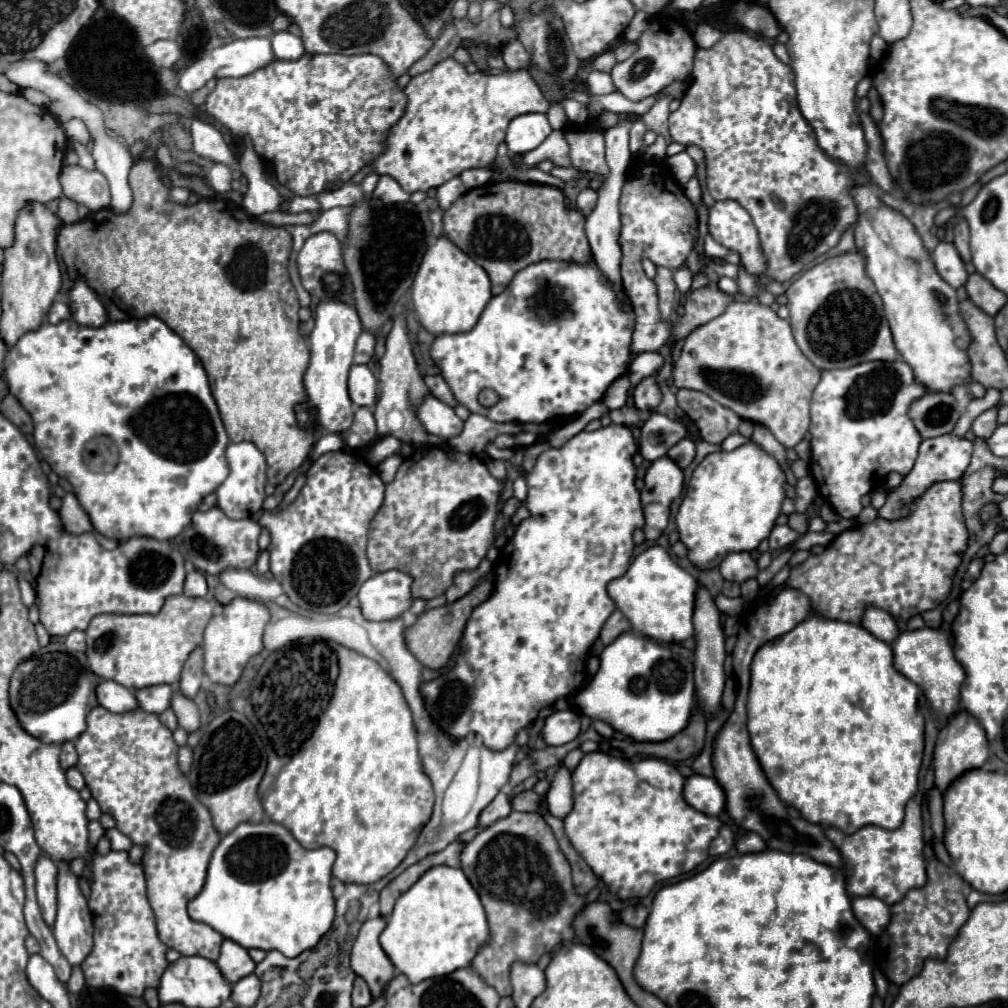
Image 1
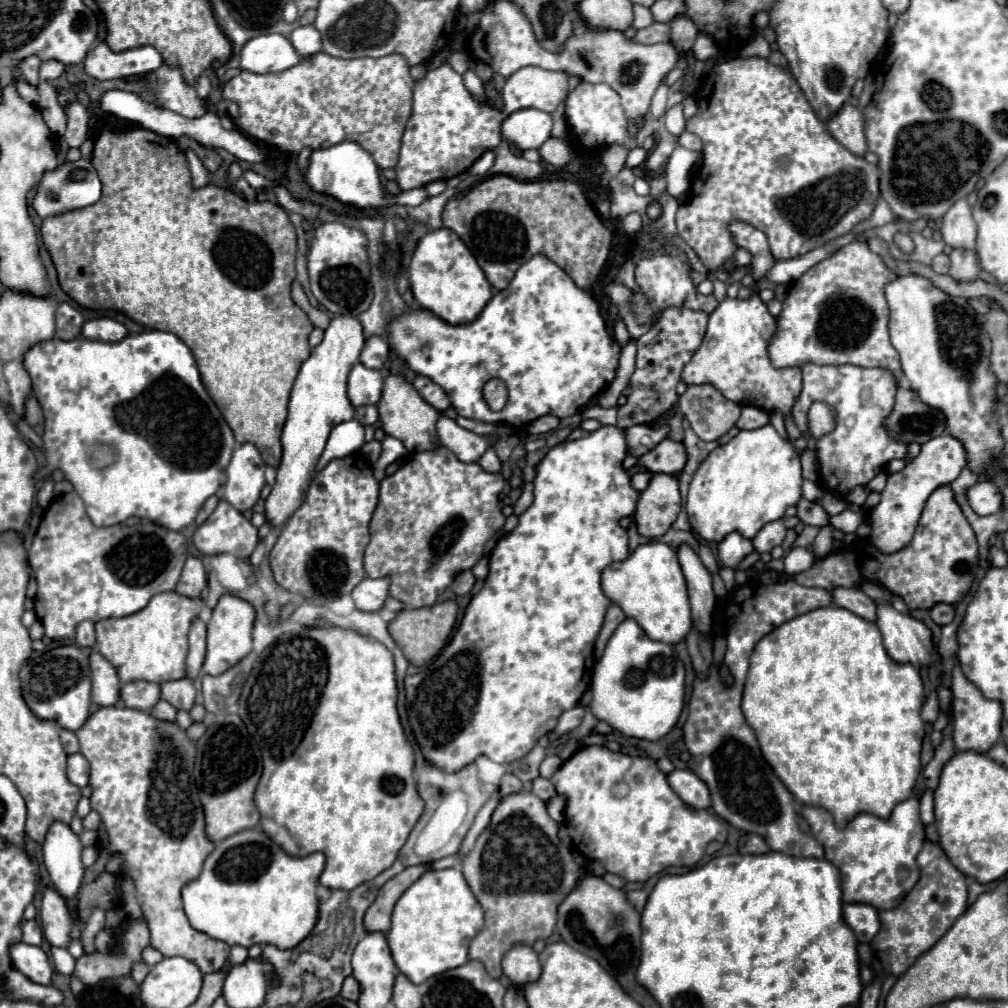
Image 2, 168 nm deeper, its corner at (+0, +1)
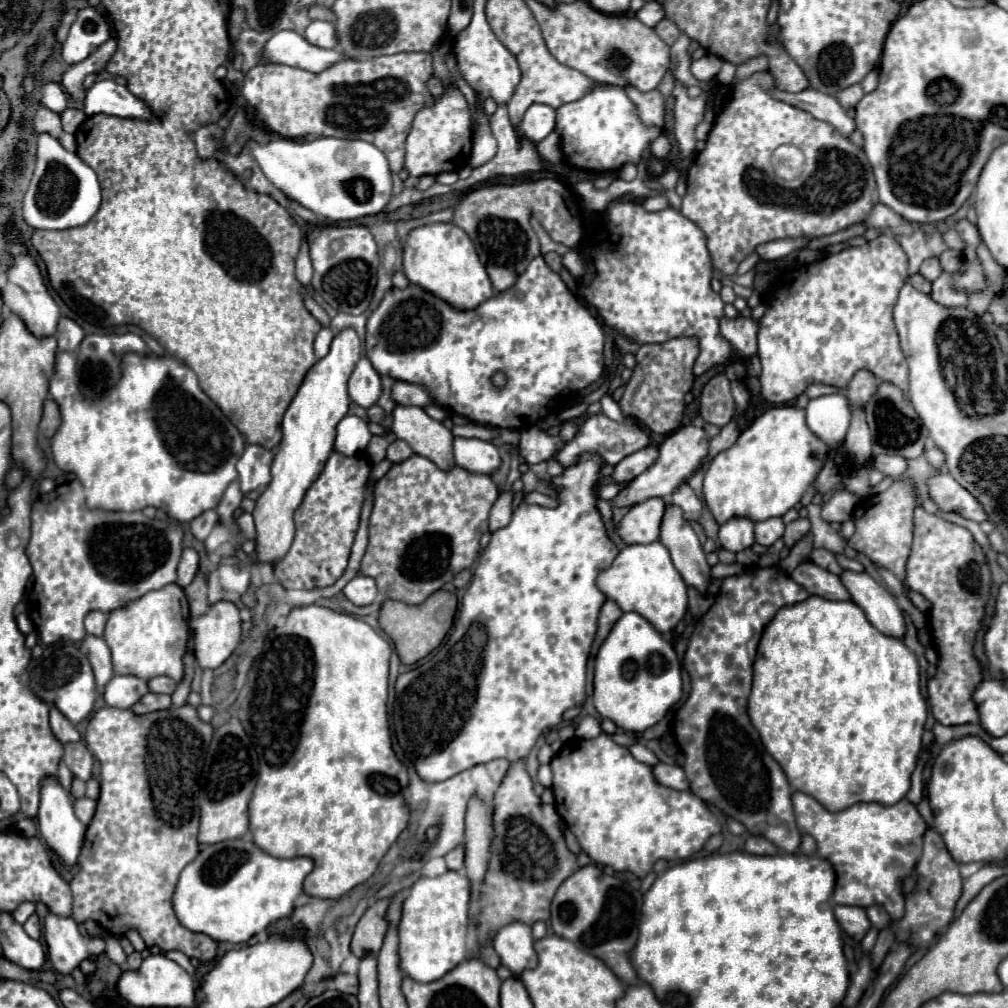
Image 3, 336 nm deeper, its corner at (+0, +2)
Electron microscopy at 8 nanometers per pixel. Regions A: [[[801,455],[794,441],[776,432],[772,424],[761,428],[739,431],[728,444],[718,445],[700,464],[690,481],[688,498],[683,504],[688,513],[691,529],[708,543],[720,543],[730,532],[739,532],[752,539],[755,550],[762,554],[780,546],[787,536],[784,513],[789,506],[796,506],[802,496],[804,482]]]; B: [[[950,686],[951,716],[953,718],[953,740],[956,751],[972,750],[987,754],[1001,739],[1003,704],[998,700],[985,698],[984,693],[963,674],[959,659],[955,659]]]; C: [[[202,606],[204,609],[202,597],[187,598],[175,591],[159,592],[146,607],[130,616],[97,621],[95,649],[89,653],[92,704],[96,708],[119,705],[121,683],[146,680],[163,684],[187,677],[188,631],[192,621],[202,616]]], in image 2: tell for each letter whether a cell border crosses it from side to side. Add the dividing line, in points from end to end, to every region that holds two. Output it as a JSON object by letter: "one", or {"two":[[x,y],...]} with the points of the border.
{"A":{"two":[[783,519],[768,521],[753,538]]},"B":"one","C":{"two":[[94,650],[98,651],[114,668],[121,682]]}}

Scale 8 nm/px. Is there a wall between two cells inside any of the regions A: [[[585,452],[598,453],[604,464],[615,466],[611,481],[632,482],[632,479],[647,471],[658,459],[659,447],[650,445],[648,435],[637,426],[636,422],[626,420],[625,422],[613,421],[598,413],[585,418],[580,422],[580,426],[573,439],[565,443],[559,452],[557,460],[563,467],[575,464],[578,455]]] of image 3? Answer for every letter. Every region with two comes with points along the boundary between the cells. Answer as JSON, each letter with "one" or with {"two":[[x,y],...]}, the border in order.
{"A":{"two":[[649,444],[634,453],[628,454],[615,466]]}}

